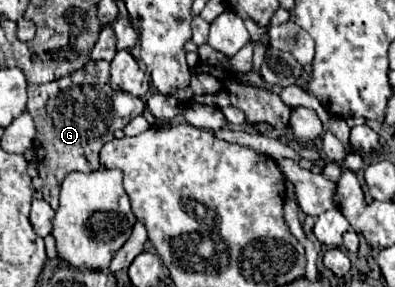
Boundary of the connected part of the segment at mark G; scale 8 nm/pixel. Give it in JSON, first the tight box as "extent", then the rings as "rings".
{"extent":[28,61,144,209],"rings":[[[90,61],[82,71],[66,79],[46,85],[28,85],[28,111],[36,123],[34,153],[40,179],[44,181],[42,195],[52,209],[58,209],[58,193],[66,173],[100,169],[100,147],[114,137],[116,129],[124,129],[132,117],[144,111],[144,101],[110,87],[108,61]]]}

